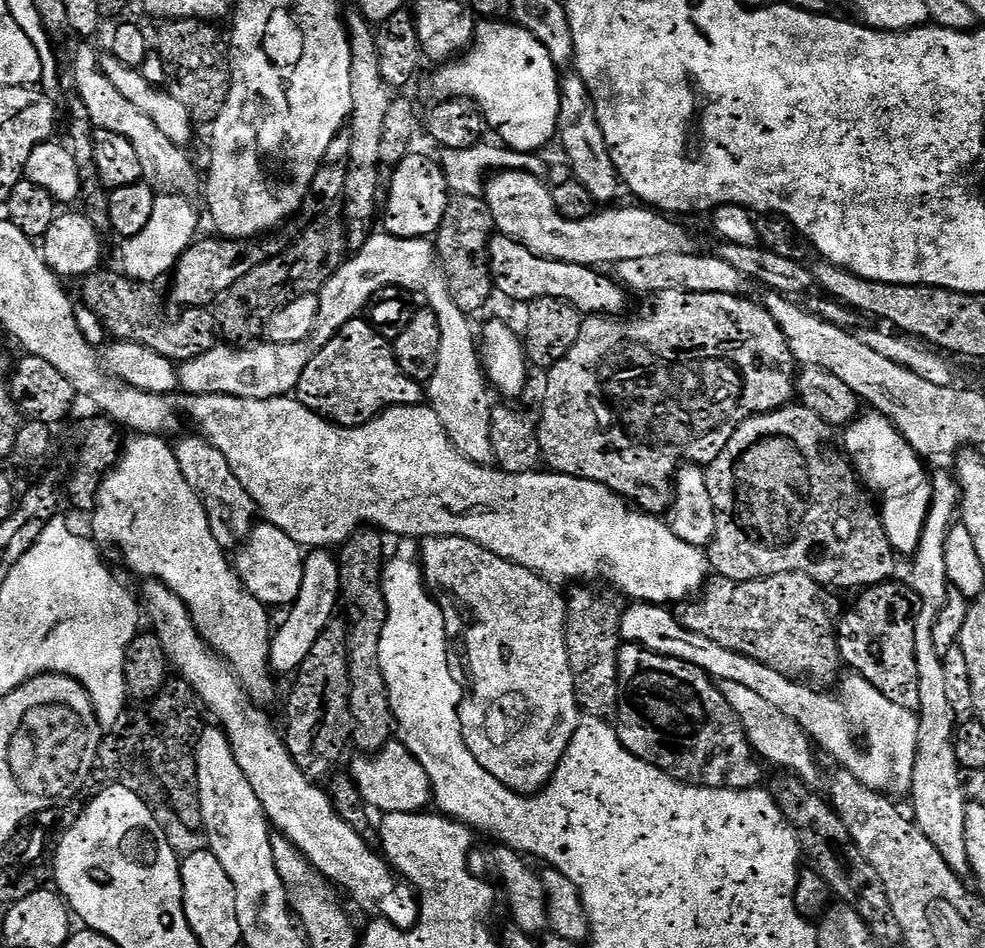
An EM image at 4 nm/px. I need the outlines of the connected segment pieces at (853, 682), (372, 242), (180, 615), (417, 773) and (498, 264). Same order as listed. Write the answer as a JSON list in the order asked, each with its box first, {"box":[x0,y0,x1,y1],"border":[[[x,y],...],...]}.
[{"box":[620,602,920,794],"border":[[[639,602],[627,606],[629,608],[625,607],[620,614],[621,641],[657,652],[659,656],[690,662],[717,681],[739,682],[749,690],[755,690],[764,701],[778,706],[786,718],[794,718],[813,745],[821,753],[829,752],[840,763],[839,767],[854,774],[858,782],[885,794],[909,791],[915,768],[916,735],[920,728],[917,713],[894,706],[894,702],[866,682],[866,678],[849,671],[844,680],[844,700],[839,700],[828,692],[819,692],[816,689],[819,687],[811,683],[784,676],[743,652],[726,650],[718,646],[718,642],[710,642],[710,638],[686,630],[667,607]]]},{"box":[179,230,438,400],"border":[[[385,230],[377,231],[375,234],[369,235],[366,243],[355,249],[354,254],[345,259],[344,265],[334,274],[334,278],[330,278],[330,282],[326,282],[326,286],[322,286],[322,290],[318,293],[320,297],[318,318],[316,319],[316,325],[312,328],[310,342],[302,344],[256,342],[251,346],[244,347],[217,346],[211,348],[206,354],[202,354],[193,360],[183,361],[179,365],[180,388],[189,396],[218,394],[219,396],[254,398],[255,400],[265,400],[266,398],[295,393],[296,384],[302,378],[302,370],[306,370],[310,358],[316,355],[317,351],[323,348],[326,342],[333,340],[338,334],[338,330],[342,330],[342,326],[346,326],[346,322],[357,319],[372,303],[374,294],[378,294],[378,290],[383,288],[423,289],[433,275],[434,269],[432,267],[437,267],[437,264],[438,253],[431,239],[394,237]]]},{"box":[143,581,420,928],"border":[[[147,581],[143,586],[145,587],[143,603],[147,615],[149,612],[154,622],[153,631],[162,642],[169,663],[175,668],[175,671],[176,668],[180,671],[177,673],[181,679],[193,686],[195,692],[200,696],[201,705],[206,706],[207,711],[209,708],[216,715],[215,723],[223,728],[225,734],[228,735],[234,758],[238,762],[242,774],[246,774],[246,782],[250,782],[250,786],[254,786],[254,794],[258,794],[258,802],[262,802],[262,810],[268,817],[269,825],[279,835],[288,839],[329,884],[335,886],[341,893],[344,891],[362,911],[369,912],[369,917],[388,920],[395,928],[413,928],[420,918],[420,902],[412,885],[397,875],[383,855],[375,847],[372,849],[364,841],[365,837],[361,833],[355,832],[336,813],[331,795],[325,789],[323,792],[320,789],[321,785],[317,781],[311,780],[296,765],[290,750],[284,744],[283,735],[277,729],[276,732],[272,729],[268,722],[268,716],[264,713],[265,709],[249,696],[245,688],[240,686],[236,672],[201,638],[200,632],[193,624],[188,608],[182,600],[160,581]]]},{"box":[350,742,432,814],"border":[[[389,742],[384,748],[371,754],[360,754],[353,762],[350,775],[356,781],[358,794],[362,794],[369,809],[377,808],[380,814],[386,812],[423,812],[432,799],[432,787],[426,770],[399,742]]]},{"box":[488,234,625,316],"border":[[[496,234],[488,243],[488,272],[495,291],[512,300],[531,302],[538,298],[558,298],[590,316],[619,316],[625,311],[625,289],[611,275],[603,276],[600,273],[603,271],[586,264],[542,258],[509,236]]]}]

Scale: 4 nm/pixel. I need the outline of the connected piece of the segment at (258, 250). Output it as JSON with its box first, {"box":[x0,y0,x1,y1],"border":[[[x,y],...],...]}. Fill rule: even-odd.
{"box":[171,238,282,309],"border":[[[200,238],[193,242],[180,256],[179,263],[171,273],[172,300],[174,303],[180,304],[181,309],[208,308],[215,305],[220,296],[226,294],[243,276],[250,274],[250,270],[254,270],[264,260],[277,256],[282,251],[282,244],[272,240],[276,238],[264,238],[259,242],[255,239],[215,239],[203,240]]]}

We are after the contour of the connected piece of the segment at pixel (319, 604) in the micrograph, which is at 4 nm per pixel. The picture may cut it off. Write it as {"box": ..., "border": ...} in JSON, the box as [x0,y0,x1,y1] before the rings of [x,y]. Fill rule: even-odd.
{"box":[269,548,342,675],"border":[[[313,548],[306,555],[303,566],[302,588],[298,598],[289,607],[288,616],[275,629],[271,640],[269,667],[277,674],[293,675],[314,648],[314,642],[335,617],[336,606],[342,598],[340,566],[337,557],[329,550]]]}

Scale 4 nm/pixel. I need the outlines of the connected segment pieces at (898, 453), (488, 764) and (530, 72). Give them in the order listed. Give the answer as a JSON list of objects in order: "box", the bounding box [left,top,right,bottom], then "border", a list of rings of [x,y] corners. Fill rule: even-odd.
[{"box":[842,411,932,557],"border":[[[865,411],[843,429],[842,435],[845,448],[843,451],[847,459],[854,465],[863,487],[878,501],[880,521],[886,530],[886,538],[890,538],[890,546],[901,557],[911,557],[918,550],[932,498],[932,481],[925,461],[921,460],[920,455],[910,446],[910,442],[902,438],[899,430],[881,412]]]},{"box":[419,536,582,794],"border":[[[425,536],[419,541],[419,545],[420,567],[424,570],[425,585],[436,603],[440,605],[446,622],[446,634],[450,641],[452,673],[458,677],[464,689],[464,697],[460,699],[459,716],[462,738],[466,742],[470,754],[474,754],[474,758],[478,758],[480,765],[486,770],[490,770],[490,774],[494,774],[494,778],[498,778],[498,782],[510,786],[516,792],[535,794],[548,785],[554,770],[562,762],[582,719],[580,705],[576,702],[574,678],[570,674],[570,658],[566,654],[566,638],[564,637],[565,597],[563,595],[560,597],[556,593],[559,591],[547,580],[543,580],[541,576],[534,575],[530,570],[526,570],[506,558],[498,558],[498,554],[494,554],[461,536]]]},{"box":[432,22,560,153],"border":[[[480,22],[476,37],[463,56],[439,65],[432,76],[432,88],[440,98],[469,100],[479,108],[485,125],[497,132],[499,139],[515,152],[539,153],[548,143],[556,140],[556,123],[560,109],[560,81],[546,46],[514,22]]]}]

